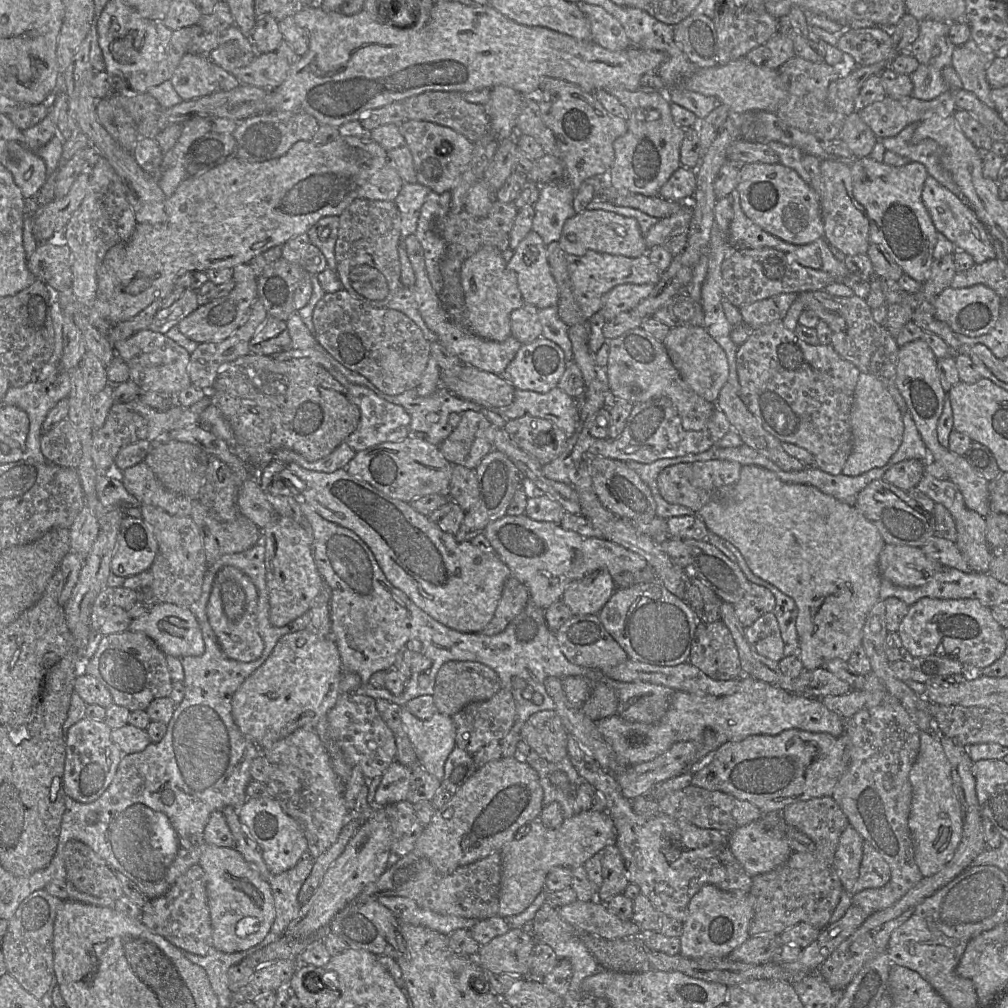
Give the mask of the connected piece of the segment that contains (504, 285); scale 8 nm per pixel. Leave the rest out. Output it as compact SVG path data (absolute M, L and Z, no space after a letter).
M493 246L482 247L464 260L460 277L469 321L468 331L486 340L504 342L511 335L511 313L524 301L517 275L508 267L502 252Z

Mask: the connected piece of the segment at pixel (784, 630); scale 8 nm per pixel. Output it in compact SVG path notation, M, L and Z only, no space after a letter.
M762 580L762 587L768 589L775 597L776 605L773 613L784 643L784 655L786 657L798 655L799 639L796 629L798 609L794 600L764 580Z

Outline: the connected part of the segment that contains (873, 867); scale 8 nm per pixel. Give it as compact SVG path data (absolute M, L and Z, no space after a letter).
M865 841L864 847L866 852L863 852L859 878L851 889L852 896L867 888L882 887L891 877L888 863L875 847L869 841Z

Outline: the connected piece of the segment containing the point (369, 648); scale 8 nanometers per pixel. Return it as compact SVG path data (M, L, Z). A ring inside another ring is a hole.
M301 501L301 510L312 530L315 564L330 590L331 635L340 652L343 674L357 673L362 682L367 683L355 693L405 706L415 697L433 696L436 674L444 663L453 660L473 661L493 669L500 678L501 688L512 693L516 717L520 723L517 743L522 739L521 727L531 715L555 708L553 699L545 689L545 679L549 676L561 680L567 676L584 676L592 684L606 682L616 692L617 715L628 721L653 724L666 714L674 690L648 682L613 680L599 670L569 662L558 645L555 632L547 626L545 609L538 607L530 598L524 610L498 634L488 636L454 630L435 620L403 591L394 587L384 575L370 548L357 534L326 520L307 502ZM410 641L418 641L415 644L420 644L421 651L411 650L411 676L405 681L402 694L394 695L386 687L376 688L369 685L369 678L373 673L394 668L397 653L407 647Z

